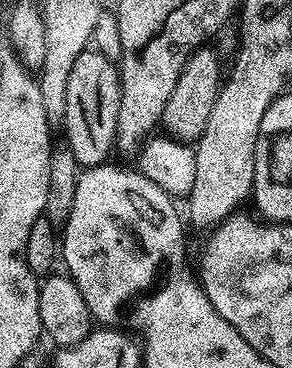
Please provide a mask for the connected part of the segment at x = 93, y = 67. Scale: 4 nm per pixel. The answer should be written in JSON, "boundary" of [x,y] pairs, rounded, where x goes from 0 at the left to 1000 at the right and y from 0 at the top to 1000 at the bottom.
{"boundary":[[[332,136],[274,144],[233,201],[219,288],[219,361],[240,389],[233,410],[271,448],[332,451],[366,432],[363,408],[377,408],[387,389],[414,264],[411,196],[394,166]]]}

